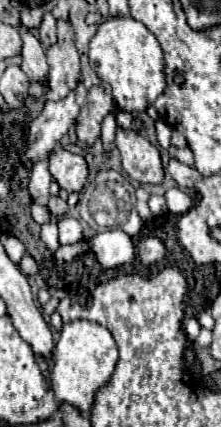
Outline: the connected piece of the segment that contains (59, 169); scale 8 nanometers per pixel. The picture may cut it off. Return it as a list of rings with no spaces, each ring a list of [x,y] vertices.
[[[63,149],[55,151],[55,155],[49,157],[49,171],[57,179],[61,189],[69,193],[81,191],[89,175],[87,161],[83,159],[83,155],[75,155]]]

